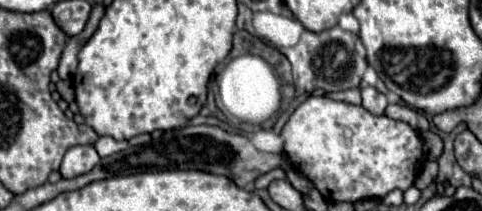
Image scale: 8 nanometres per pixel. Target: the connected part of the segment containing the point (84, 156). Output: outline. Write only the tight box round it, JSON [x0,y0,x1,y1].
[59,145,101,179]

